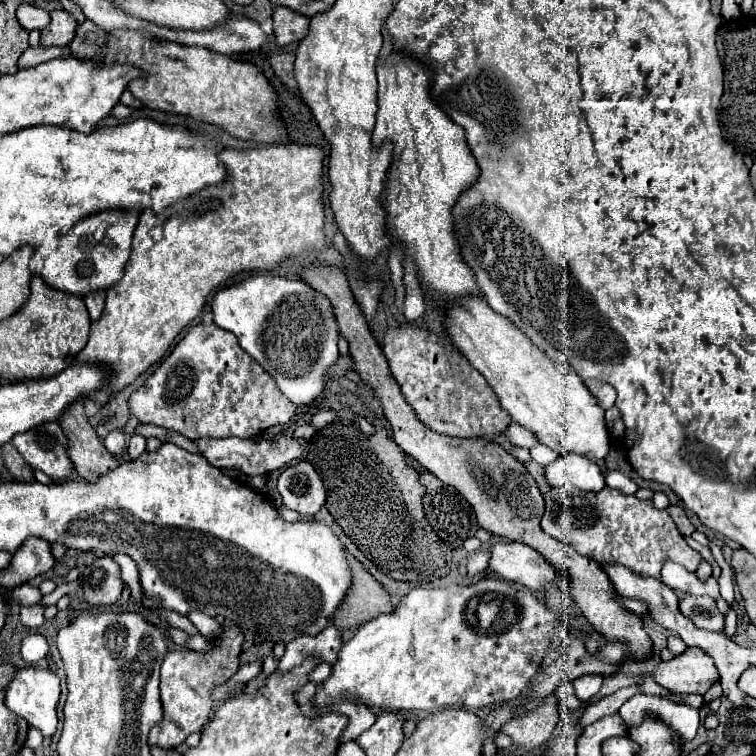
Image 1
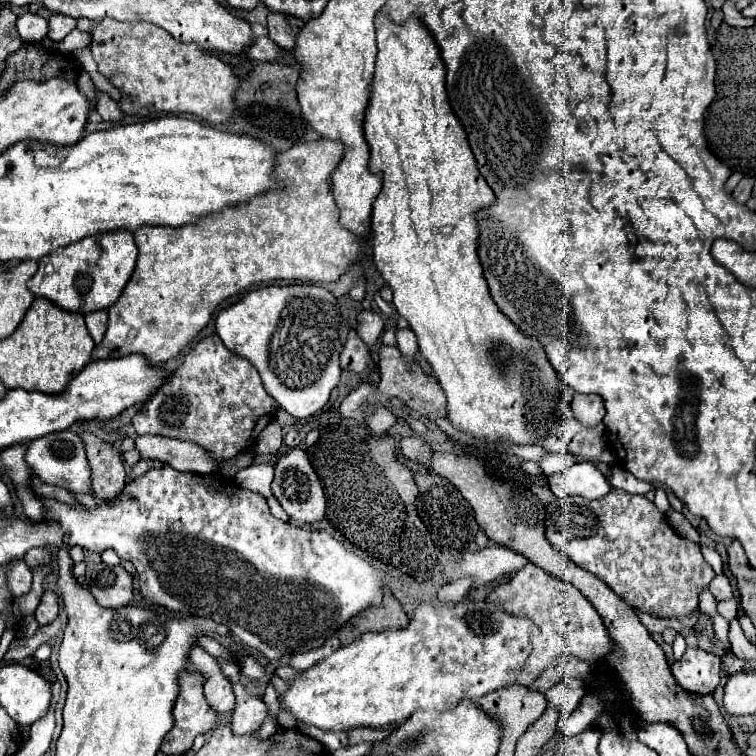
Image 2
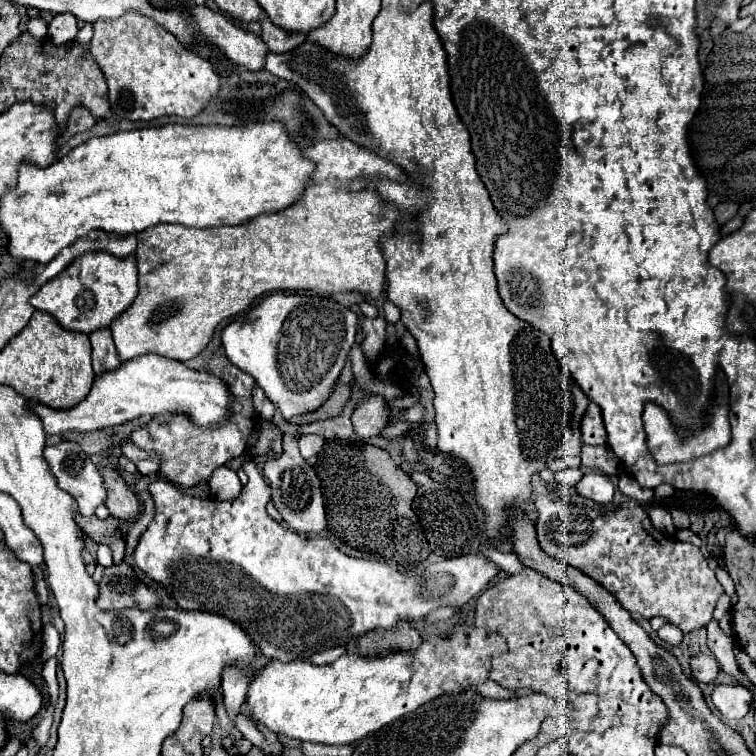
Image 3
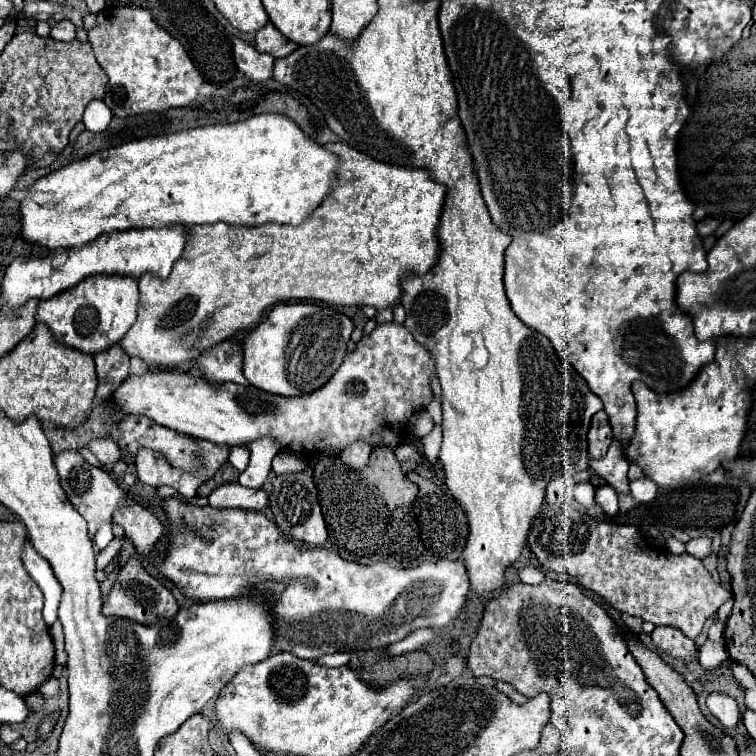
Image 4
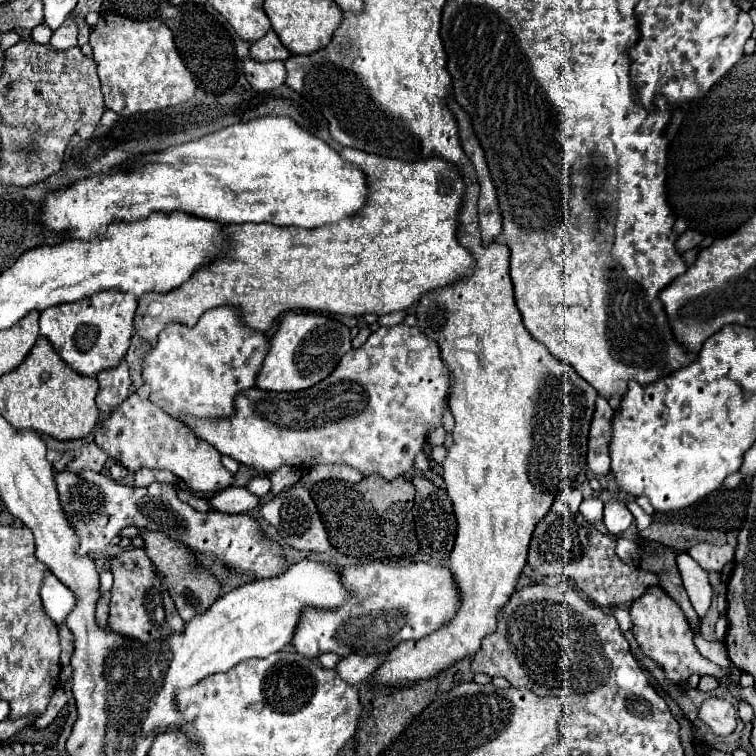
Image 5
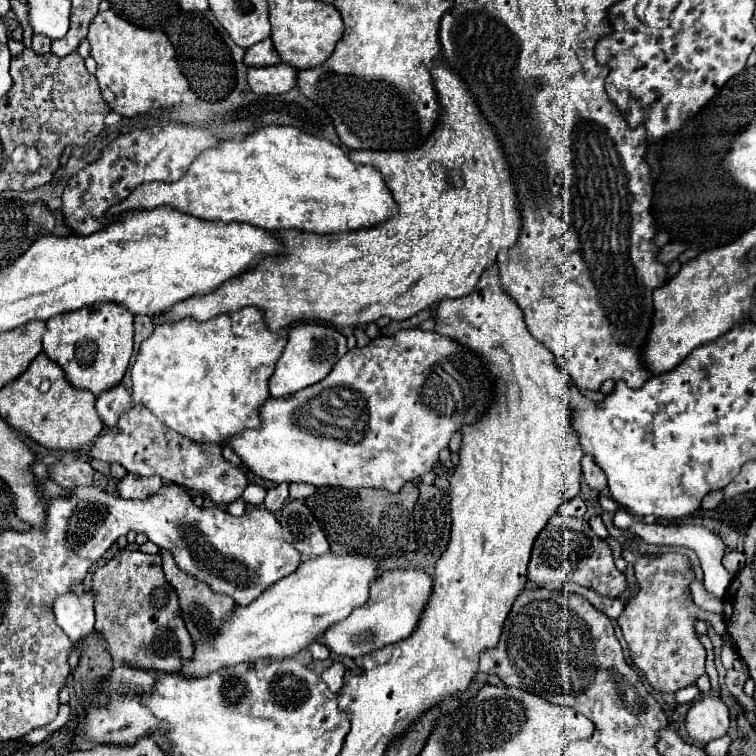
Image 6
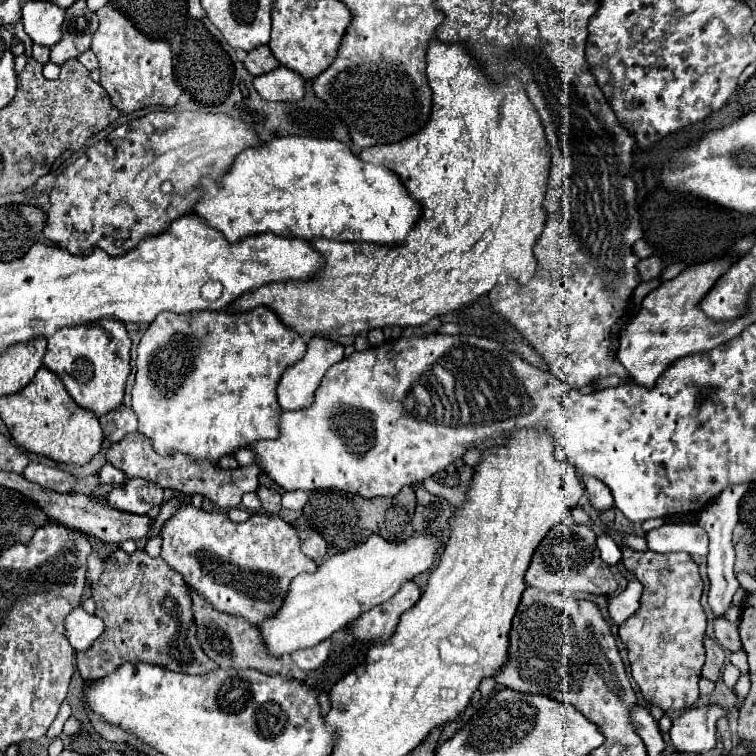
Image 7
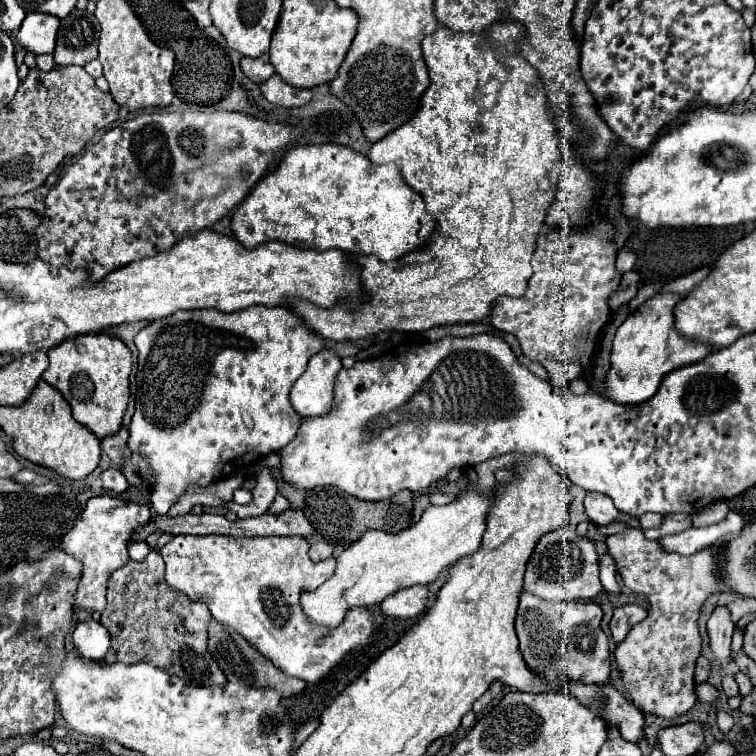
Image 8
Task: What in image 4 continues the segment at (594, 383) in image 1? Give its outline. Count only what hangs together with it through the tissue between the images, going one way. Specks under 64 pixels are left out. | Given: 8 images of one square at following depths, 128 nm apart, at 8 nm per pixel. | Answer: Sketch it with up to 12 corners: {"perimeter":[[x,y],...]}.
{"perimeter":[[604,410],[594,414],[588,432],[590,458],[602,458],[612,440]]}

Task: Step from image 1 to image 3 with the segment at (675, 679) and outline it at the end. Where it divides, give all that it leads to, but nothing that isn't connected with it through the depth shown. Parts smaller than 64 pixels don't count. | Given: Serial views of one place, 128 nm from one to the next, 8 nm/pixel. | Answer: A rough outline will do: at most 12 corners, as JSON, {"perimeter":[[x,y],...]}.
{"perimeter":[[710,656],[692,658],[692,674],[698,682],[712,684],[720,666]]}

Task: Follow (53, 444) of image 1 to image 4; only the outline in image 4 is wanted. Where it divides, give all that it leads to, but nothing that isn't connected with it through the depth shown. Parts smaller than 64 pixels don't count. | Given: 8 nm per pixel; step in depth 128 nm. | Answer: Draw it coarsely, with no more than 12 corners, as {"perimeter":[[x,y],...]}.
{"perimeter":[[60,452],[60,484],[94,536],[118,506],[154,502],[130,494],[78,452]]}

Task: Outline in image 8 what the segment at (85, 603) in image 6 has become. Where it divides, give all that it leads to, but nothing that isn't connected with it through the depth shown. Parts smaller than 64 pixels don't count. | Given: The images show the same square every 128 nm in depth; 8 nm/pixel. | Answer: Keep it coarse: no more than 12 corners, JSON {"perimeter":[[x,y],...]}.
{"perimeter":[[80,622],[72,634],[80,656],[100,660],[110,634],[98,622]]}

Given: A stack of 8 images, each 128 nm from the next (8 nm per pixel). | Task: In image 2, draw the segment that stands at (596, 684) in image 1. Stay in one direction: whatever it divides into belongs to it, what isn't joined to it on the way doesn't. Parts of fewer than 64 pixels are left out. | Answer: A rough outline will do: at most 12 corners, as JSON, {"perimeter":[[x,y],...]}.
{"perimeter":[[572,678],[546,692],[548,706],[566,716],[584,696],[584,686]]}

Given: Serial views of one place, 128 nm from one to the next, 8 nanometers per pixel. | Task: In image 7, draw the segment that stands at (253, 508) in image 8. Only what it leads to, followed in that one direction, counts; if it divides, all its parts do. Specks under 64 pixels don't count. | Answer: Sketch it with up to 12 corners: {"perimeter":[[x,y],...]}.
{"perimeter":[[260,486],[258,494],[260,506],[266,514],[278,514],[280,494]]}

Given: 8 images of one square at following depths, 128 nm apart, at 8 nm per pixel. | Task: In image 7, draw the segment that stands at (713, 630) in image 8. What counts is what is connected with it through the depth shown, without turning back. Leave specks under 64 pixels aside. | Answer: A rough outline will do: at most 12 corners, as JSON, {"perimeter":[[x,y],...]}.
{"perimeter":[[746,484],[710,500],[698,524],[710,536],[708,604],[726,618],[738,590],[732,530]]}

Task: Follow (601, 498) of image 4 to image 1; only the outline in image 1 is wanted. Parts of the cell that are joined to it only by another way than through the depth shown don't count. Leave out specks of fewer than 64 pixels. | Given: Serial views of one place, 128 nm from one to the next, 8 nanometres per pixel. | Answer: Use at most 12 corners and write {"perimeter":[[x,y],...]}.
{"perimeter":[[564,454],[546,466],[550,486],[600,492],[604,474],[596,462]]}

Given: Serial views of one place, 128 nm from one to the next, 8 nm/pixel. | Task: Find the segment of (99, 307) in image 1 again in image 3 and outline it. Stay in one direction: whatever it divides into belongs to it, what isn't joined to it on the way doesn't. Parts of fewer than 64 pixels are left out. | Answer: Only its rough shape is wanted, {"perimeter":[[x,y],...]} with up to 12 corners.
{"perimeter":[[110,330],[92,332],[92,366],[98,376],[122,364]]}

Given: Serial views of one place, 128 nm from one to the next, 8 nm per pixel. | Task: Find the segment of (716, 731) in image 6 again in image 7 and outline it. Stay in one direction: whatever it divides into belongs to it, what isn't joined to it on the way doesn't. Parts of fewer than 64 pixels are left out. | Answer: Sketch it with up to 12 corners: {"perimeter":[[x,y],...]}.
{"perimeter":[[714,704],[672,722],[676,752],[706,754],[716,744]]}

